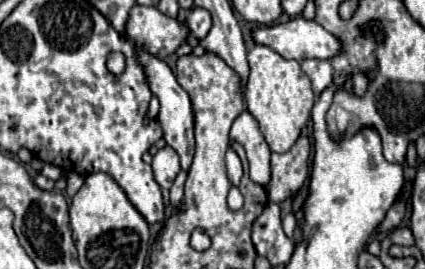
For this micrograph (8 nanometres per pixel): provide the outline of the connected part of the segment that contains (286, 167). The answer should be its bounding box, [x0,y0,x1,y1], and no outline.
[266,136,310,202]

